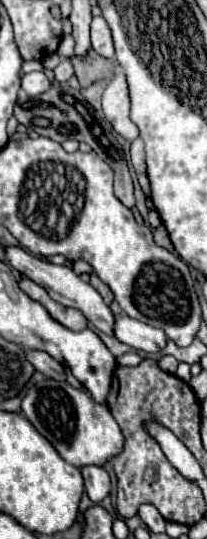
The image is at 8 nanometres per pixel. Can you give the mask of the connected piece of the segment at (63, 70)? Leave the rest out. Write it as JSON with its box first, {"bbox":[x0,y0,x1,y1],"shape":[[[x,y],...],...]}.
{"bbox":[53,60,73,82],"shape":[[[61,60],[61,64],[53,70],[57,82],[67,82],[73,76],[73,64],[71,60]]]}

